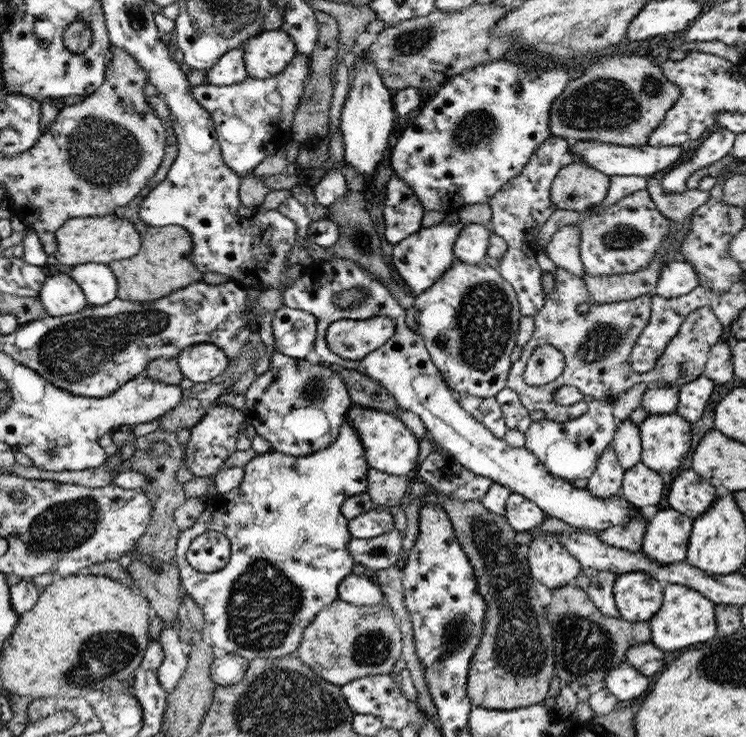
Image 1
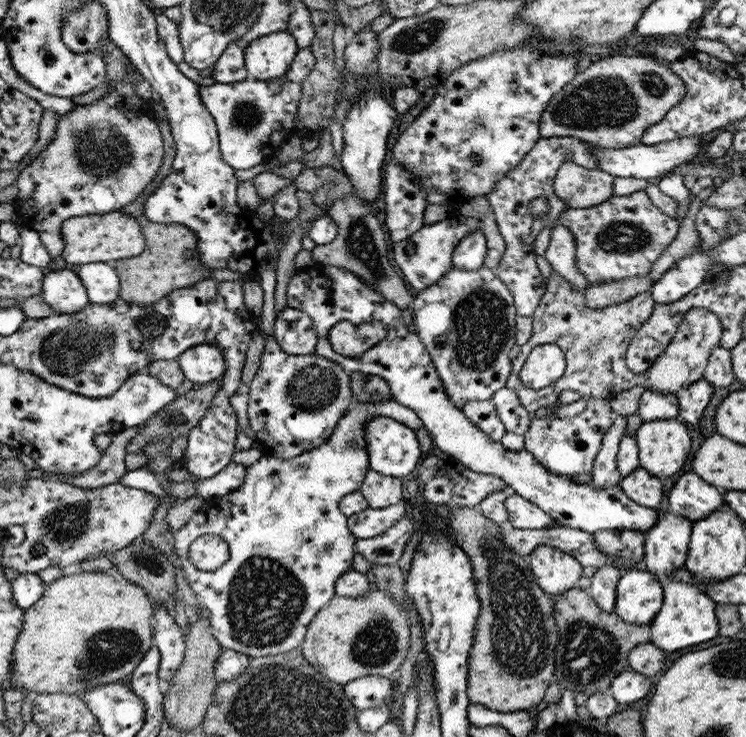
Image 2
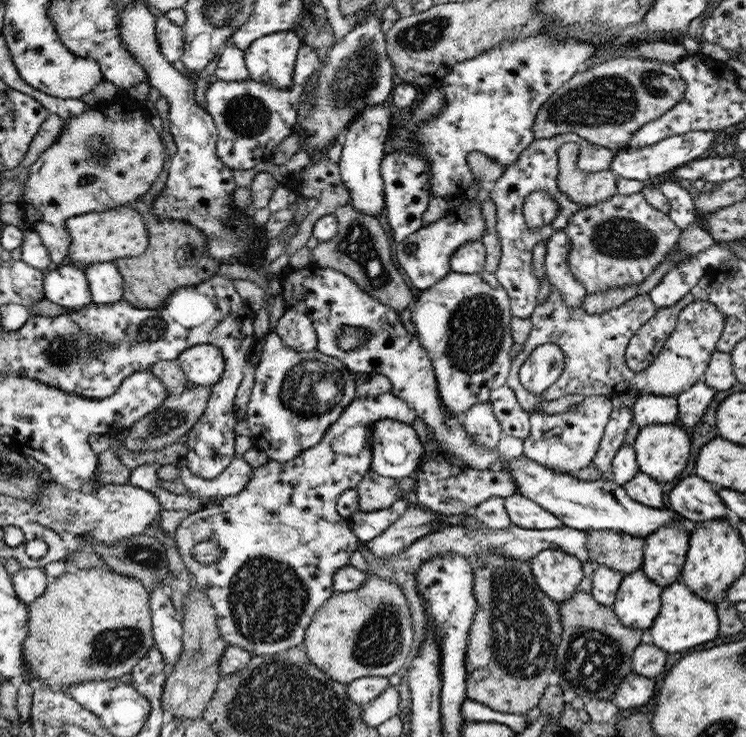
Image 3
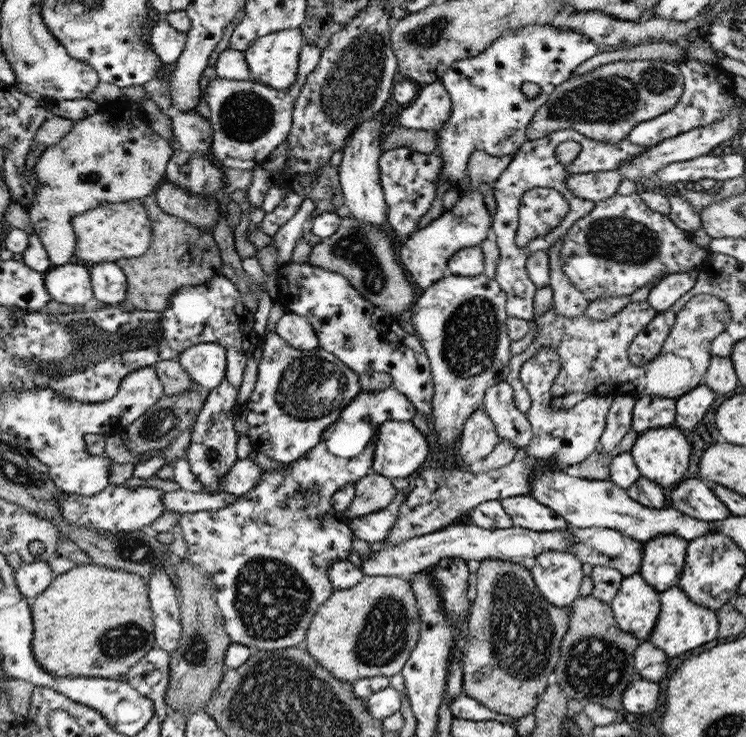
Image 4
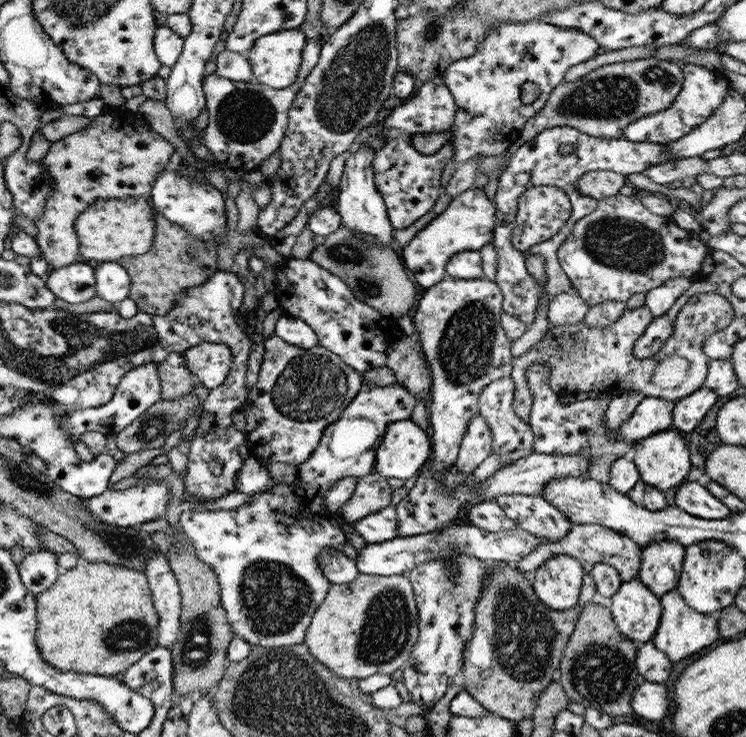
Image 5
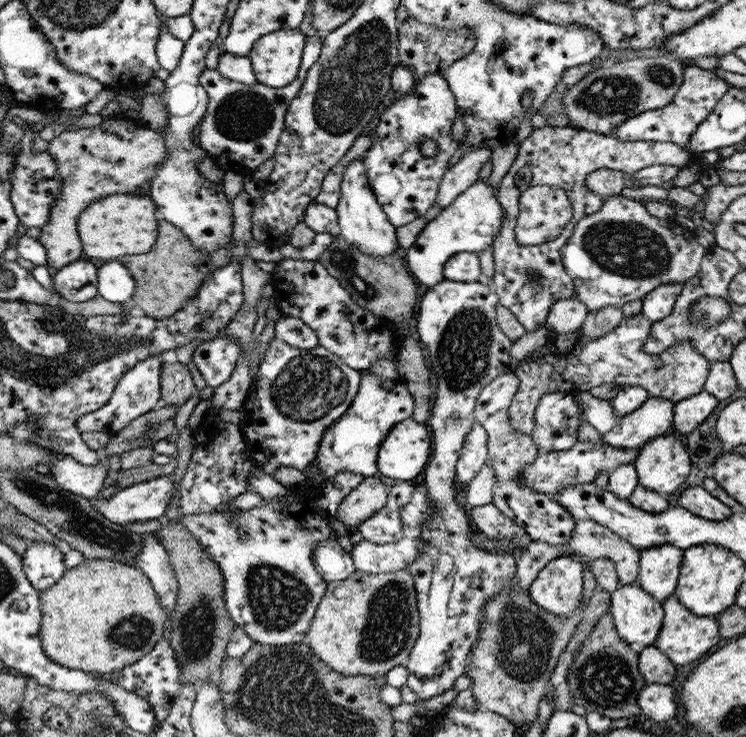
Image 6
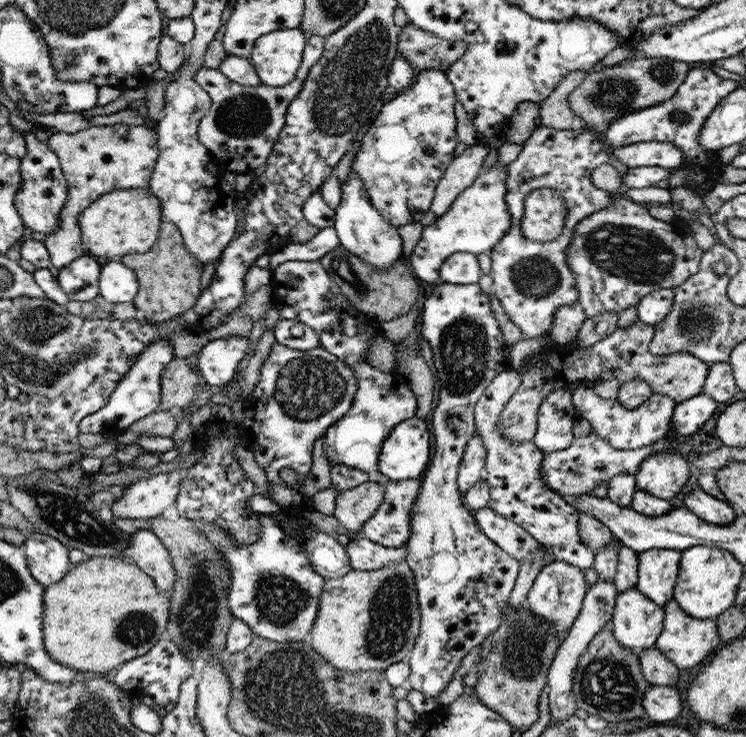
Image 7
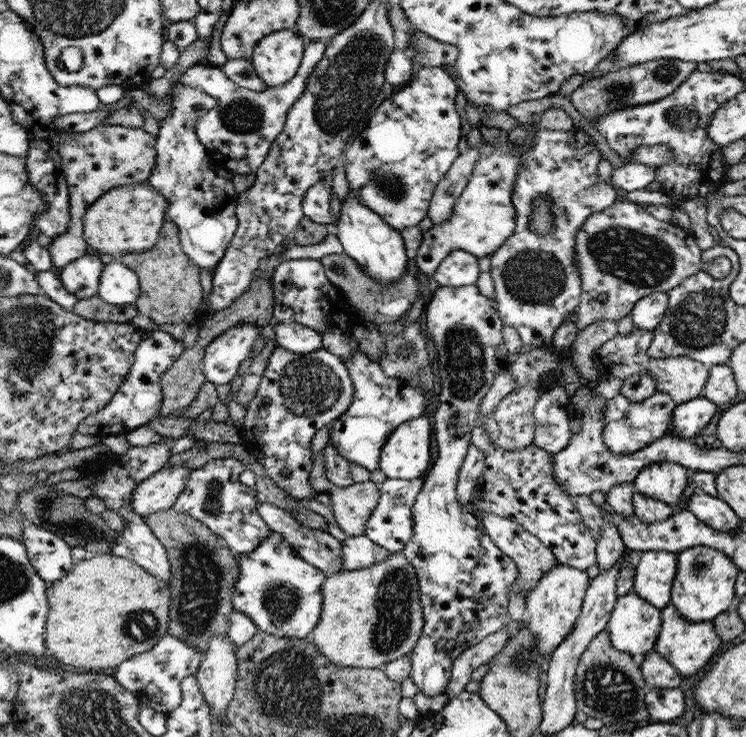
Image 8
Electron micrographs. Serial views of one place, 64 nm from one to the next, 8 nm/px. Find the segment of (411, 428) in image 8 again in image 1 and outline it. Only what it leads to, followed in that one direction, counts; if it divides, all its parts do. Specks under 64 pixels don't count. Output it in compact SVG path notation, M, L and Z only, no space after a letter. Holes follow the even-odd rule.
M354 404L347 412L347 422L353 426L360 437L365 450L365 457L370 467L391 475L407 475L410 470L417 467L419 455L419 438L404 424L404 421L394 414L378 409L370 409Z

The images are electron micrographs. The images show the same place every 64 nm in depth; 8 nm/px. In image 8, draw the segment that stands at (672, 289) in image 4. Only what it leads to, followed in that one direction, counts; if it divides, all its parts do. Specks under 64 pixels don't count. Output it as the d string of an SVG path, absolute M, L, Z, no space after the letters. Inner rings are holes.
M654 292L644 296L633 306L630 314L636 327L652 332L668 308L668 293Z

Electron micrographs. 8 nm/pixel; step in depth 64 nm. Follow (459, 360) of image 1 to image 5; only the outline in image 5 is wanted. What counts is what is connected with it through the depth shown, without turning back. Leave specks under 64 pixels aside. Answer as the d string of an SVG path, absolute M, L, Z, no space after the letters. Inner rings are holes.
M447 277L431 288L421 290L422 296L419 298L418 306L414 312L413 323L422 342L422 350L425 358L430 363L432 369L431 398L429 409L429 421L434 439L434 460L432 461L432 476L435 481L444 485L440 476L444 472L453 470L459 446L465 436L465 432L474 415L479 414L478 399L482 389L495 380L510 377L513 365L511 356L510 337L502 328L501 316L503 315L502 292L496 286L494 281L485 279L476 280L458 280Z

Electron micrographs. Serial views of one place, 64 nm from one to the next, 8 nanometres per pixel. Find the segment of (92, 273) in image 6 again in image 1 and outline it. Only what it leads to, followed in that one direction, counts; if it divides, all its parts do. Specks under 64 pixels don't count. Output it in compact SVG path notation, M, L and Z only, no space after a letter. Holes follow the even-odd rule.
M66 273L48 276L38 298L49 316L76 314L89 306L85 293L78 287L78 282Z

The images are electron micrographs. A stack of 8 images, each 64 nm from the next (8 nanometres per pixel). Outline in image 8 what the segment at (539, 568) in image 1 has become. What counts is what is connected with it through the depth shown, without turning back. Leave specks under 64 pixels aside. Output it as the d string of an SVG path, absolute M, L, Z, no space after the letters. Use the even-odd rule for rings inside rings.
M558 563L545 572L545 575L542 575L542 578L527 592L528 618L525 624L537 640L540 640L538 653L542 653L545 659L550 658L551 652L575 627L574 623L580 616L583 598L590 583L590 577L585 570Z

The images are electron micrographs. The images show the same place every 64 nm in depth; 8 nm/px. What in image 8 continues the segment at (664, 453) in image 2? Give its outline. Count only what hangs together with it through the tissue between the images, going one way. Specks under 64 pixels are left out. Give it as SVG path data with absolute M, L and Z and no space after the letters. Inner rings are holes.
M658 461L641 468L632 483L635 492L660 500L677 509L689 482L690 471L684 465Z

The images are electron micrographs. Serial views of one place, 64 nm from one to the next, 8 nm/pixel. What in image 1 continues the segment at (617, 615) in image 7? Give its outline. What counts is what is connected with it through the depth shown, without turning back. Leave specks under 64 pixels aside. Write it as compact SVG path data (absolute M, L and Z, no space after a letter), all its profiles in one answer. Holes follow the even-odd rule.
M627 572L613 584L616 606L627 621L649 621L663 603L663 584L645 572Z

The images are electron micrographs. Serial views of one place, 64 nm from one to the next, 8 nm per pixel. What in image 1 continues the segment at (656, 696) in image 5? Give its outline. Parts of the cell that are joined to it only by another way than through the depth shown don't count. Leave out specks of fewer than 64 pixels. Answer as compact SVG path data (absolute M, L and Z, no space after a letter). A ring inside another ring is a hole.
M627 661L613 666L606 674L605 688L620 702L621 705L630 705L640 696L645 696L650 679L639 670L630 666Z

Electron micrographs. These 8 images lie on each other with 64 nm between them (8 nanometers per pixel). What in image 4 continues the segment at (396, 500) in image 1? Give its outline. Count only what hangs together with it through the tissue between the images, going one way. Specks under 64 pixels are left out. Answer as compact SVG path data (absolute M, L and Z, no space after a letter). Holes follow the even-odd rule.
M370 471L364 478L355 482L354 501L344 510L345 518L366 516L388 507L398 490L389 478Z

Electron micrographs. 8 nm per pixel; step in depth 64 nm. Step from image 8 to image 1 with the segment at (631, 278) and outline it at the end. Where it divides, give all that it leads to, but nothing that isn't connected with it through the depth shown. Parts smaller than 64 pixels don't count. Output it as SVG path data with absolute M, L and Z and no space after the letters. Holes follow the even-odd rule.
M642 189L619 200L616 204L595 212L595 210L560 210L556 209L544 227L540 230L538 236L537 249L538 252L544 251L547 242L563 225L574 225L580 228L581 240L581 262L586 273L590 276L612 276L619 274L628 274L640 269L648 268L656 256L656 252L662 248L664 239L670 236L672 232L672 221L668 221L666 217L657 209L656 204L651 199L647 189Z

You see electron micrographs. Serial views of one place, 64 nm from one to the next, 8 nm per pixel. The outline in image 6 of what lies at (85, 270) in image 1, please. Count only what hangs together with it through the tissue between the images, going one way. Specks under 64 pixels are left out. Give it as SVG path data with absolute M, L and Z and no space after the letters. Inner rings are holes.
M111 261L98 266L97 290L98 295L108 302L122 304L132 302L137 282L125 265Z

